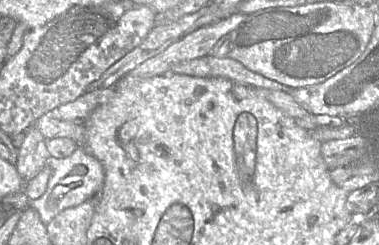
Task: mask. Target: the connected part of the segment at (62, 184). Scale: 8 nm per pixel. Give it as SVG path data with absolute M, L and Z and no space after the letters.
M79 145L66 158L58 159L49 156L47 166L51 170L51 176L46 191L40 198L29 202L29 207L39 213L40 219L45 226L63 210L78 206L97 196L104 183L103 165L86 149L86 146Z

